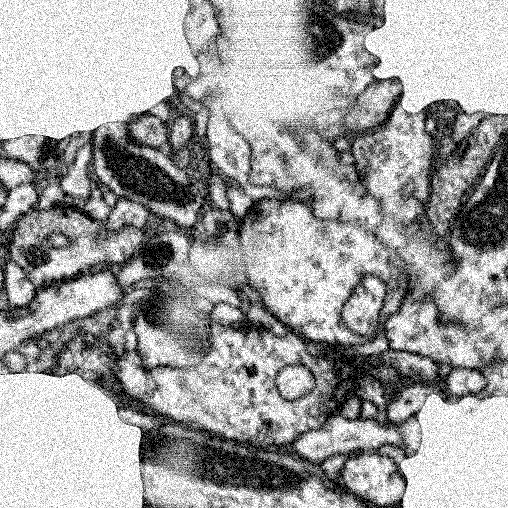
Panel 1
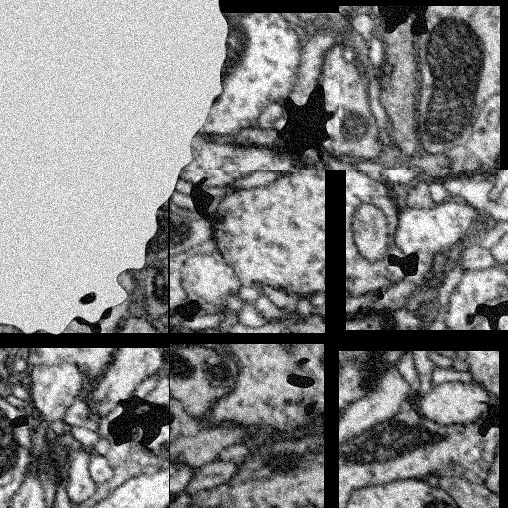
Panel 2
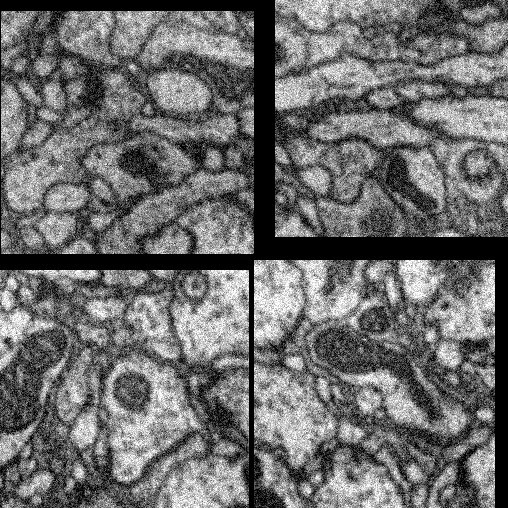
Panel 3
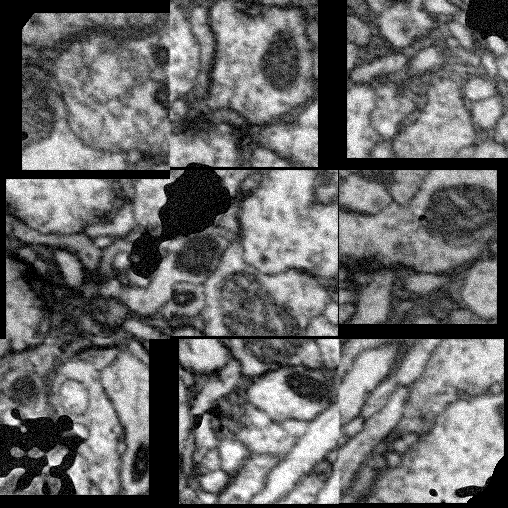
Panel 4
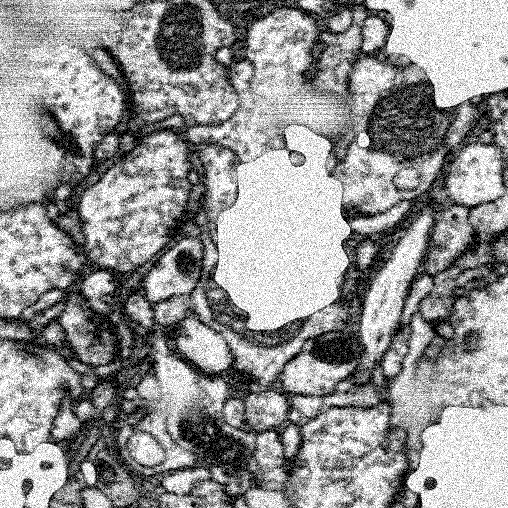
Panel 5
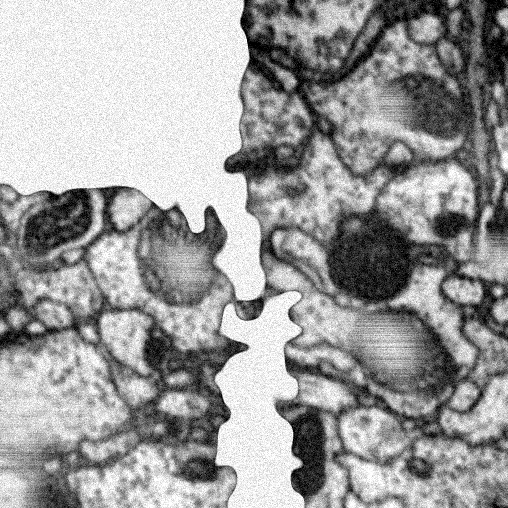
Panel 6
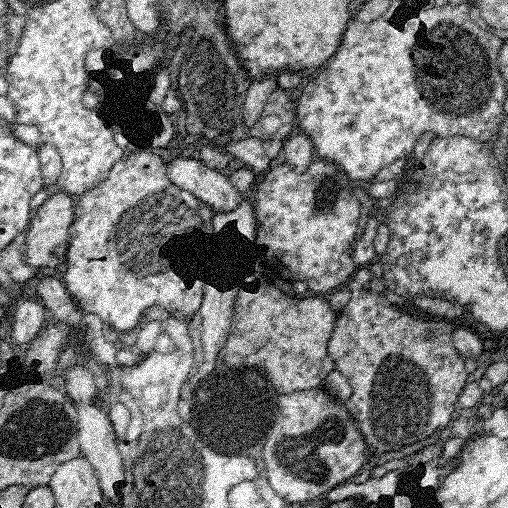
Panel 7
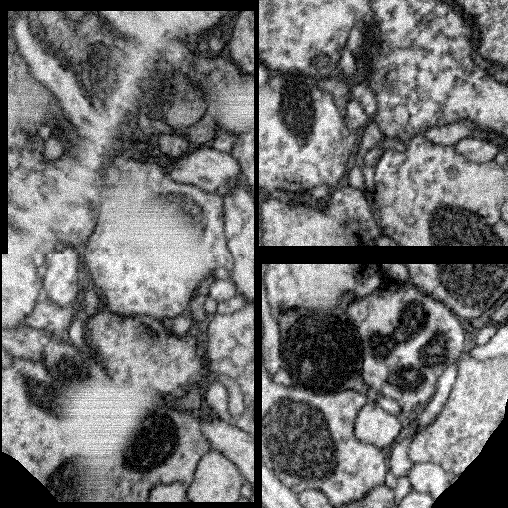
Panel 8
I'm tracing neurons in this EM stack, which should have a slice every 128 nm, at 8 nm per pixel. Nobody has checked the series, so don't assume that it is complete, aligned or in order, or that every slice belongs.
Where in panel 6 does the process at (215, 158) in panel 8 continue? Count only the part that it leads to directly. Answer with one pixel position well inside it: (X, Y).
(136, 197)

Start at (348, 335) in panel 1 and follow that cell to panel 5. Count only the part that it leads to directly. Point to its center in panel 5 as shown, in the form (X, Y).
(408, 116)

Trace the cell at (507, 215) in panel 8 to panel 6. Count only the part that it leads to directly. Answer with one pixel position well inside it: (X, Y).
(454, 20)

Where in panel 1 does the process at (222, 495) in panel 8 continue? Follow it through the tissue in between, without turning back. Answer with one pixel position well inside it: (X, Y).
(374, 478)

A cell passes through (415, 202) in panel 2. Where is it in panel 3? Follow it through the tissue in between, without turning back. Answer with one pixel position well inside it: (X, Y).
(118, 247)

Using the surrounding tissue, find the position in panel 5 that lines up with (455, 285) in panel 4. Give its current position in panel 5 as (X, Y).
(435, 193)

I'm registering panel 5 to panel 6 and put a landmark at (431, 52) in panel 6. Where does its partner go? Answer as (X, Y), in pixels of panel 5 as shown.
(134, 3)

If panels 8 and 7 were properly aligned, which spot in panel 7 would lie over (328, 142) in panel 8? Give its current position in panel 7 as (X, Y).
(332, 250)

